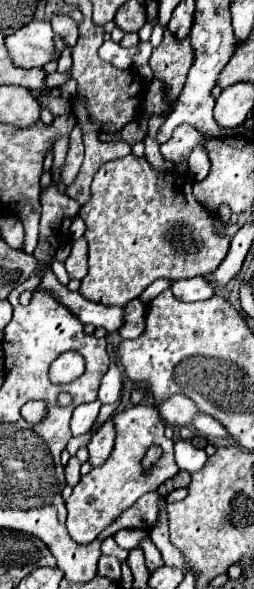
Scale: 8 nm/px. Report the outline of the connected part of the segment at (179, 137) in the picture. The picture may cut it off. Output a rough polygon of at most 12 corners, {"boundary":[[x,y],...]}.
{"boundary":[[189,124],[179,125],[173,138],[161,144],[161,154],[175,171],[187,171],[187,159],[201,134]]}

